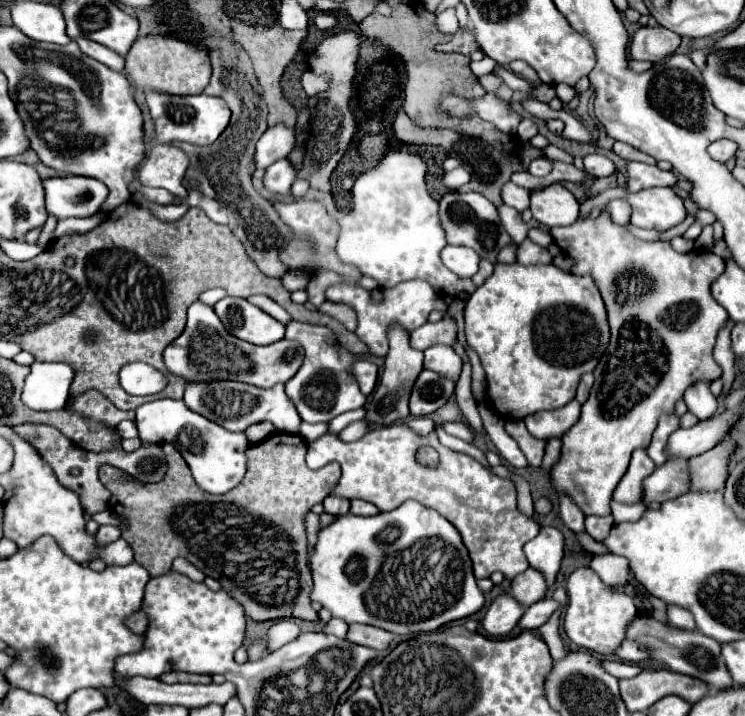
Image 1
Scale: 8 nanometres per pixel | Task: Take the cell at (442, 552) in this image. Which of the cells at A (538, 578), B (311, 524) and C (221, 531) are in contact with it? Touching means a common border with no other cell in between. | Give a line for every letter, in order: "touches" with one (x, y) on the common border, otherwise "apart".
A: apart
B: touches (317, 538)
C: touches (311, 576)

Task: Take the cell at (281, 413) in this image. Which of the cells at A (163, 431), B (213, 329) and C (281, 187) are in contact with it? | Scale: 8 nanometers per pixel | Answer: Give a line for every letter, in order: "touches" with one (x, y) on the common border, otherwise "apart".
A: touches (210, 419)
B: touches (237, 381)
C: apart

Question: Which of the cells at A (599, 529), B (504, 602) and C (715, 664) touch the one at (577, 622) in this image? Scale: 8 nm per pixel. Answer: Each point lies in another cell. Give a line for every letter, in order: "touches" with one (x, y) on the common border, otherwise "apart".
A: apart
B: apart
C: touches (628, 625)

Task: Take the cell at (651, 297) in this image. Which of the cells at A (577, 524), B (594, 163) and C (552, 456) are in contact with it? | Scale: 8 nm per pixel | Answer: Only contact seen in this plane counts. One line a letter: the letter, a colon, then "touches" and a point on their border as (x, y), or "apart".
A: touches (573, 501)
B: apart
C: touches (560, 455)

